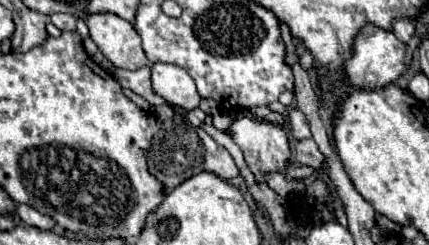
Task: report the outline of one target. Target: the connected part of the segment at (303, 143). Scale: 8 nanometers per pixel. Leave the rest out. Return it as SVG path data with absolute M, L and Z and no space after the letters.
M312 138L308 140L300 140L294 148L294 156L300 164L306 164L306 166L312 166L312 168L322 168L324 166L324 156L322 152L318 150L316 142Z

